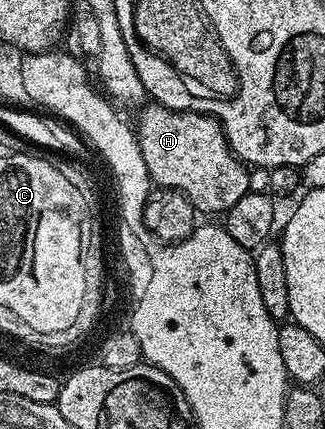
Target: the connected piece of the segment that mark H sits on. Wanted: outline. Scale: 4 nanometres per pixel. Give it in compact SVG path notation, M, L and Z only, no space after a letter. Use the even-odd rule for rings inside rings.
M148 101L139 112L137 137L141 156L145 156L148 176L156 187L183 193L200 215L222 215L249 193L248 167L231 153L222 126L211 115L170 110L153 101Z

